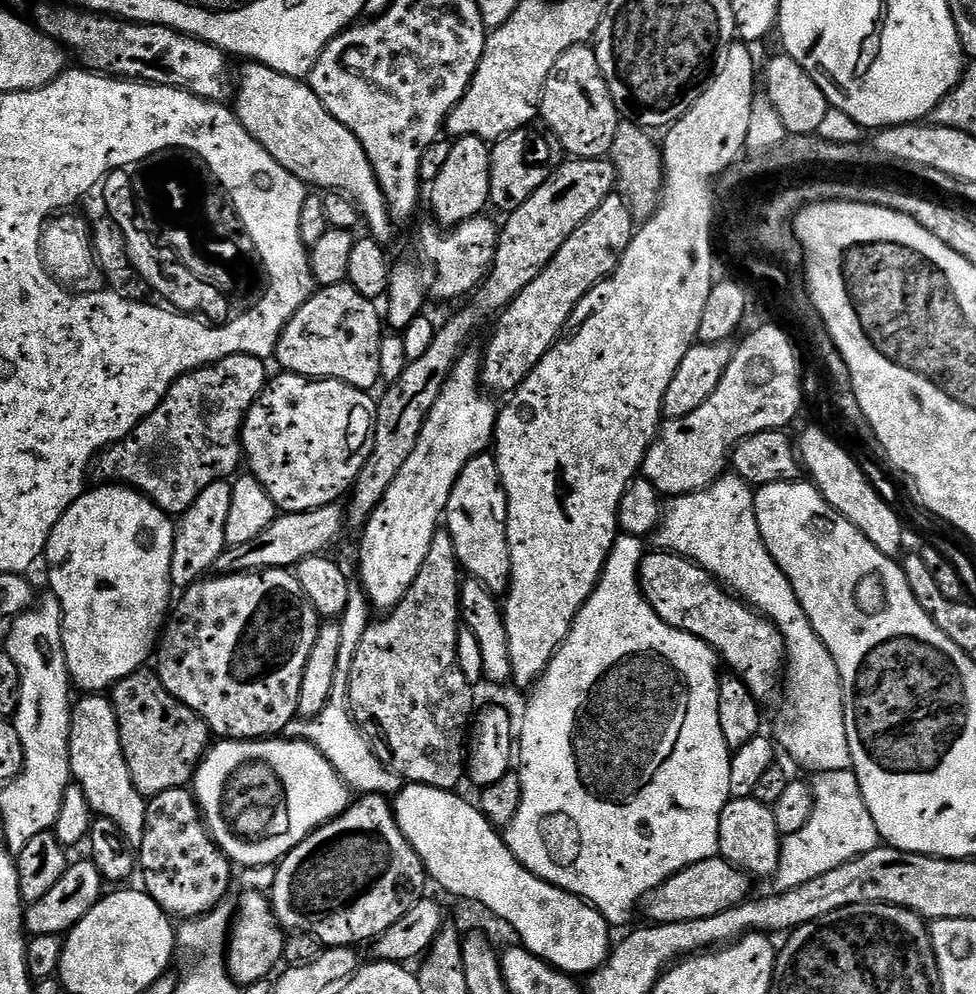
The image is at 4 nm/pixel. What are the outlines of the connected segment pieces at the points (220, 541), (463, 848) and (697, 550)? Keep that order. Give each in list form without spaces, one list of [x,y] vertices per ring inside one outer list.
[[[228,480],[214,482],[206,486],[206,490],[202,490],[202,494],[198,494],[198,498],[194,498],[192,505],[179,517],[174,554],[170,562],[173,589],[183,590],[205,579],[215,569],[218,558],[228,548],[226,517],[230,515],[231,493],[232,486]]]
[[[405,783],[400,791],[394,797],[394,811],[396,821],[402,830],[404,837],[410,842],[410,846],[414,846],[414,850],[418,854],[418,858],[424,864],[424,871],[429,877],[436,879],[436,884],[440,888],[445,888],[452,896],[461,896],[464,900],[473,900],[476,904],[481,904],[488,912],[493,912],[500,920],[505,920],[514,931],[520,935],[519,943],[530,954],[534,954],[539,960],[544,960],[553,968],[557,968],[560,972],[569,973],[577,978],[583,977],[585,974],[591,974],[595,968],[601,968],[608,961],[610,951],[610,940],[608,944],[608,931],[610,925],[608,919],[597,910],[595,906],[589,904],[587,900],[583,900],[581,896],[570,894],[566,890],[562,890],[558,886],[554,886],[550,882],[546,882],[542,878],[538,878],[530,870],[526,870],[526,866],[522,866],[522,862],[518,862],[518,858],[514,858],[514,854],[508,849],[508,843],[504,841],[503,835],[492,825],[492,823],[480,813],[479,807],[475,803],[472,804],[462,797],[456,796],[455,791],[447,788],[435,788],[434,786],[426,786],[425,784],[409,784]]]
[[[725,474],[709,484],[702,492],[691,492],[688,496],[675,497],[664,513],[658,536],[664,540],[680,540],[679,555],[694,561],[695,564],[701,564],[725,588],[734,590],[737,597],[746,598],[749,605],[766,610],[768,619],[779,628],[784,639],[786,662],[830,662],[832,657],[830,650],[826,650],[814,626],[810,626],[810,618],[806,618],[806,610],[802,610],[802,602],[798,602],[798,594],[794,594],[794,586],[790,586],[786,574],[782,574],[782,570],[766,550],[764,539],[758,530],[753,485],[747,484],[738,475]]]

